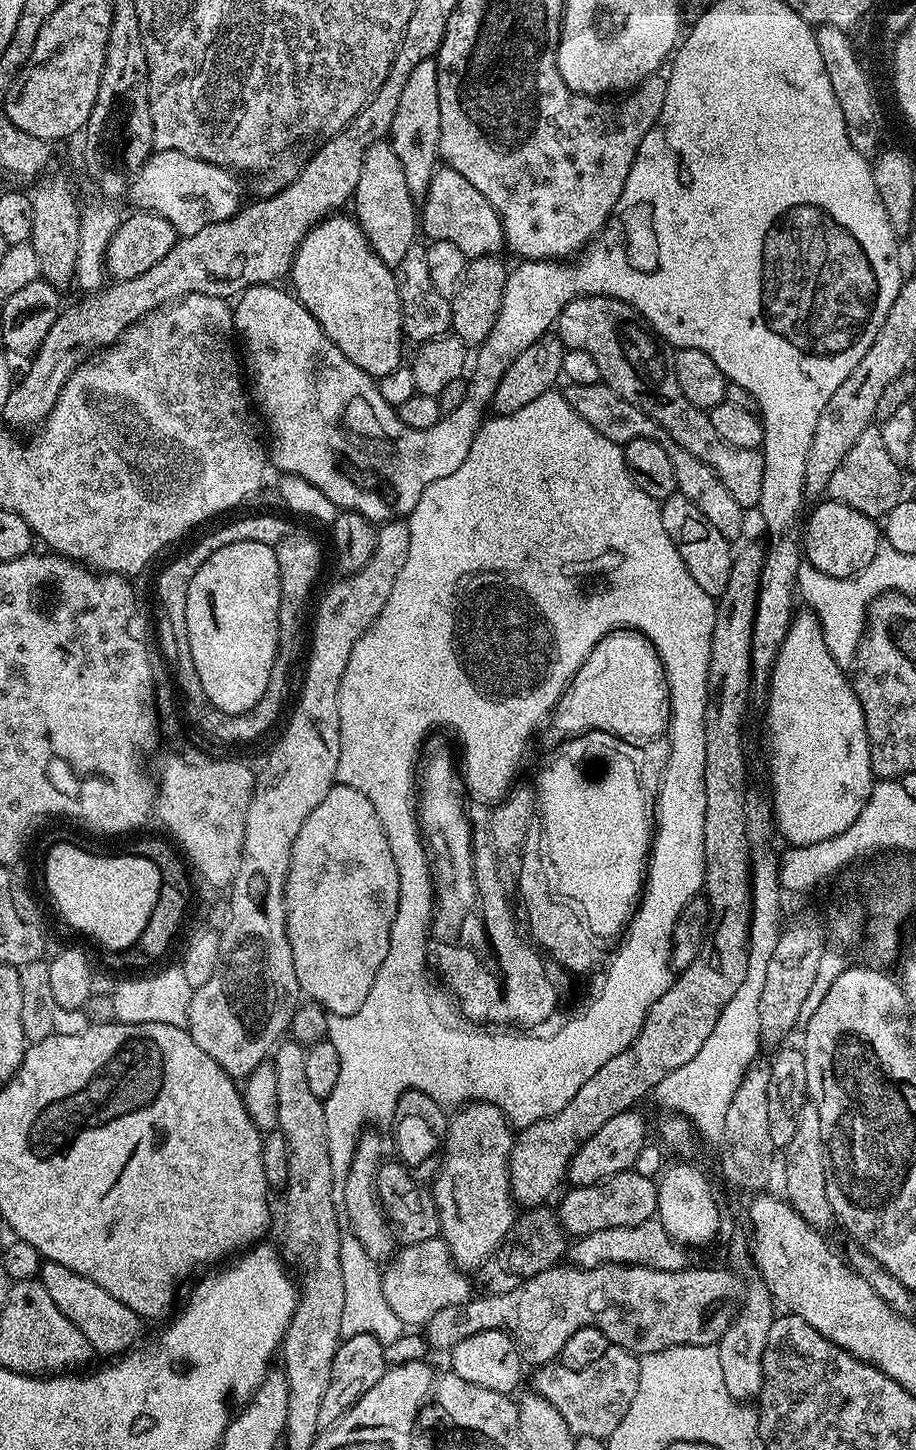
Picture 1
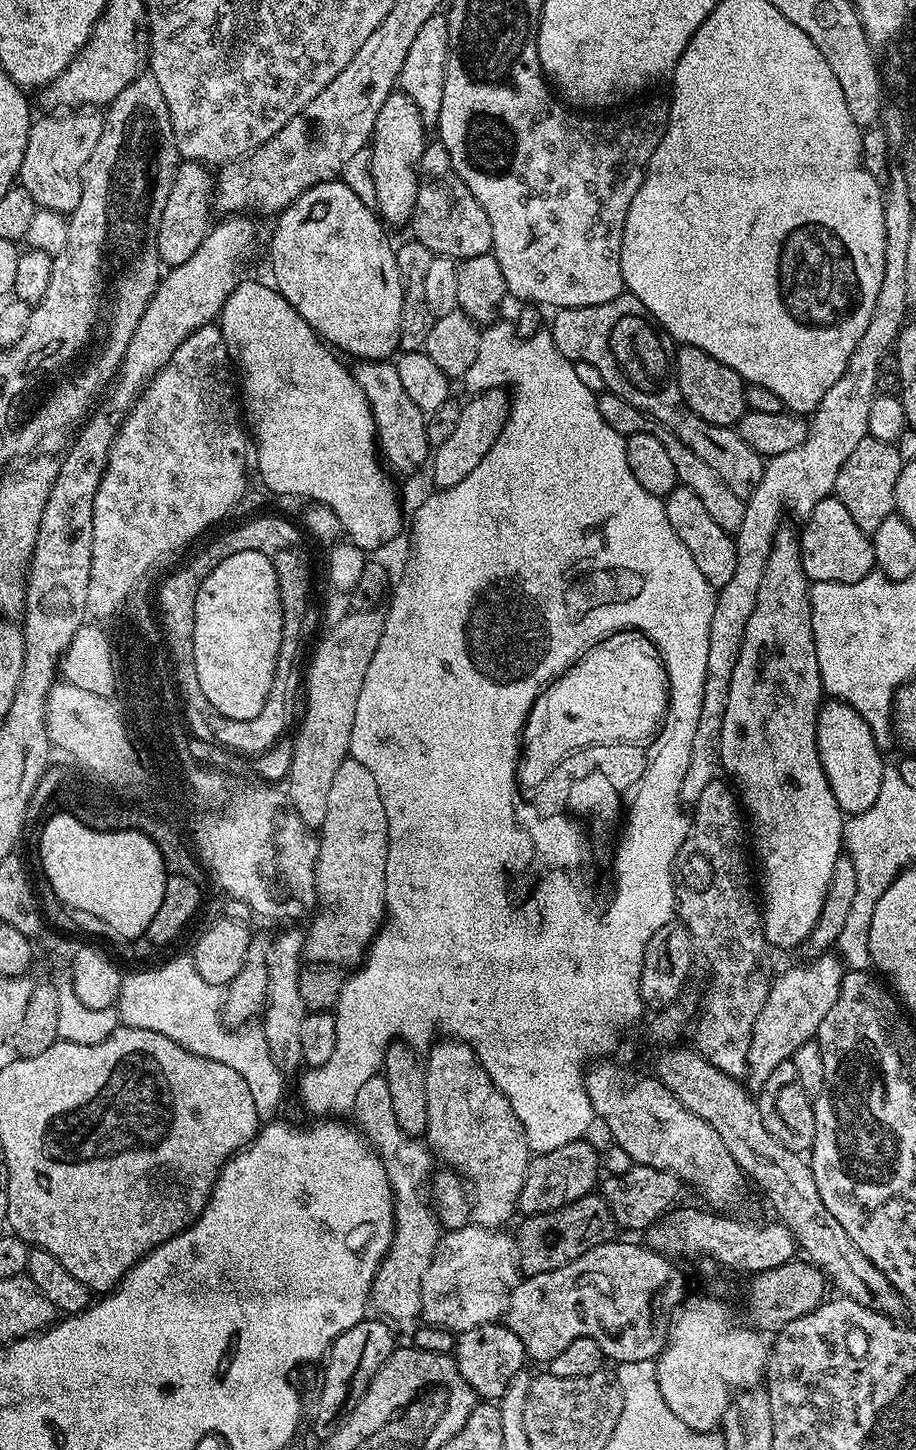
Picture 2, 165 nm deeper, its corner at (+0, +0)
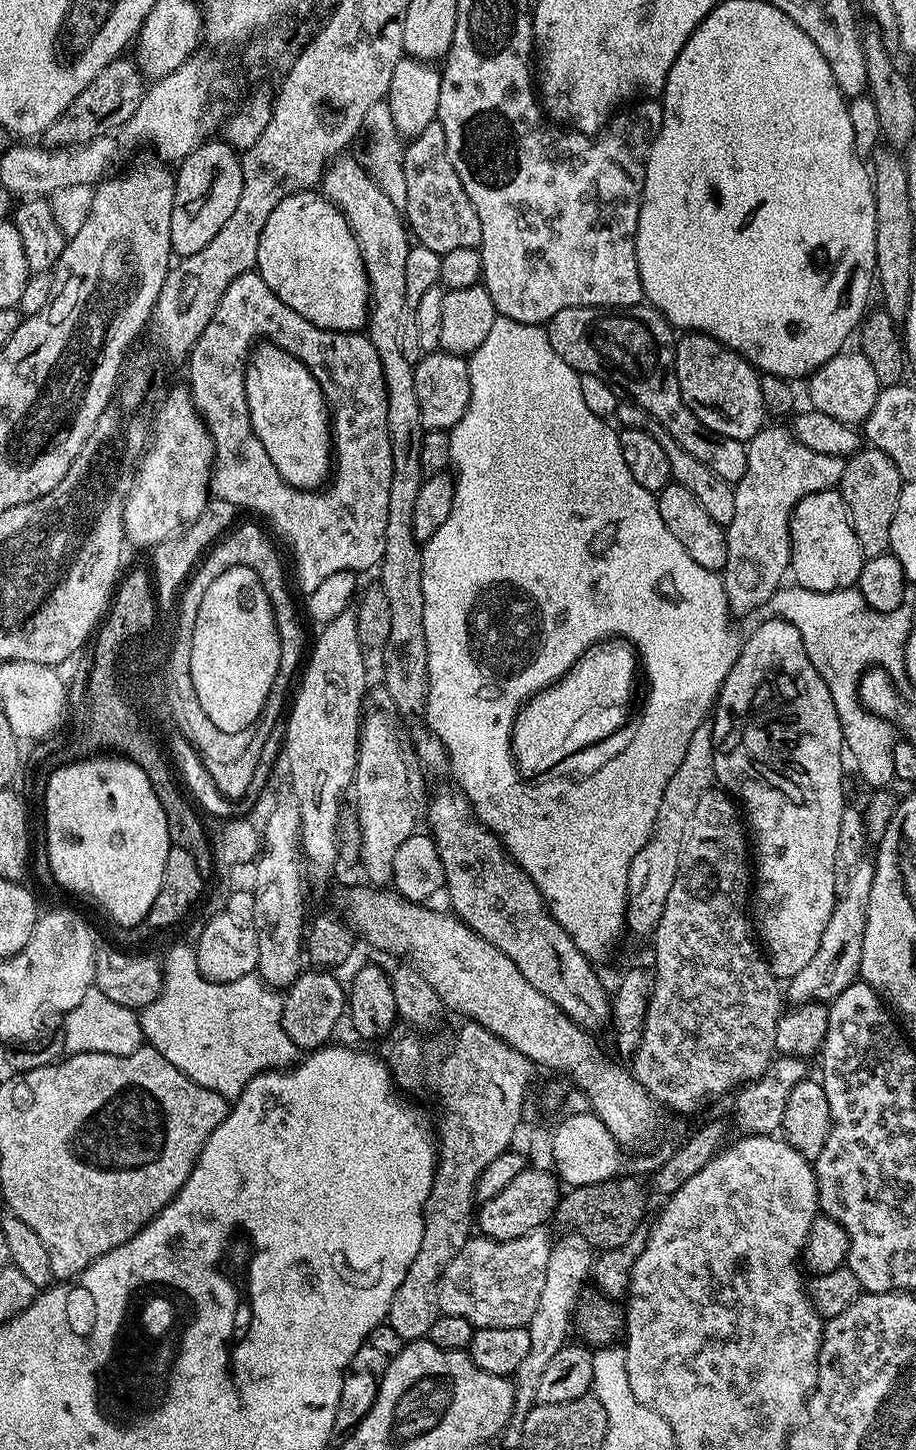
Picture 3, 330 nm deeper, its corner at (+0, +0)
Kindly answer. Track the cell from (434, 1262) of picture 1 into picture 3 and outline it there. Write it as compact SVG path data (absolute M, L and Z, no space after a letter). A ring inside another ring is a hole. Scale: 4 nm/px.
M547 1227L535 1228L522 1238L513 1240L492 1240L483 1234L473 1235L450 1258L446 1270L440 1276L436 1286L436 1302L439 1311L446 1316L466 1318L473 1329L477 1328L523 1328L534 1318L534 1310L538 1306L538 1294L542 1294L542 1282L546 1282L546 1262L550 1262L550 1250L553 1237L548 1237Z

